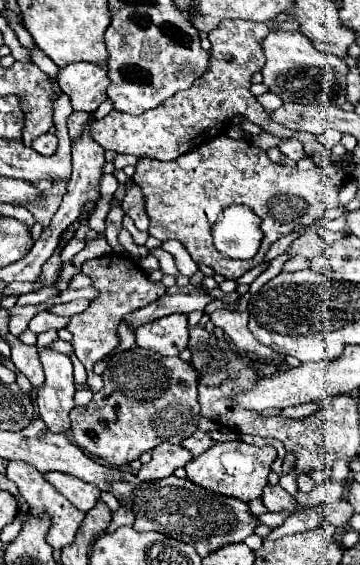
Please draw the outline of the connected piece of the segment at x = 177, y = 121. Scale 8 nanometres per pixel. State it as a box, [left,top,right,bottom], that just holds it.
[92,21,296,161]

